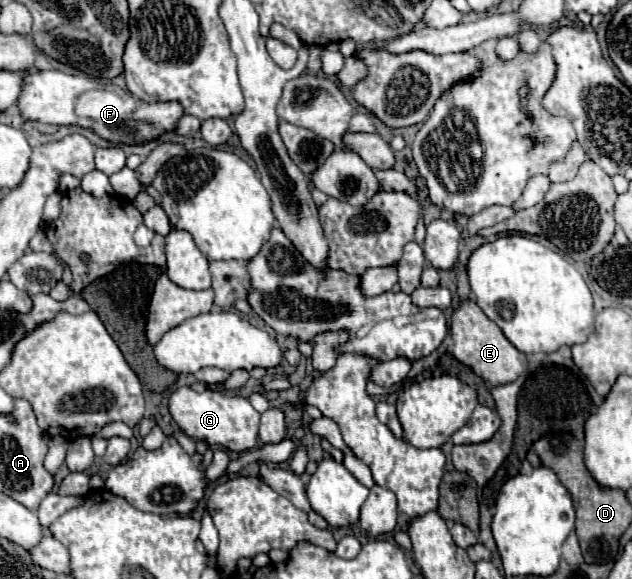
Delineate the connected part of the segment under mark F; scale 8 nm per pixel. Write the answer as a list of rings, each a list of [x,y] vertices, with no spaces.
[[[39,55],[34,64],[38,71],[26,75],[22,95],[18,101],[24,119],[34,119],[52,125],[78,125],[94,131],[98,137],[112,143],[144,145],[160,139],[164,133],[174,133],[178,121],[184,117],[178,101],[140,101],[134,95],[112,85],[108,79],[94,79],[50,56]]]

